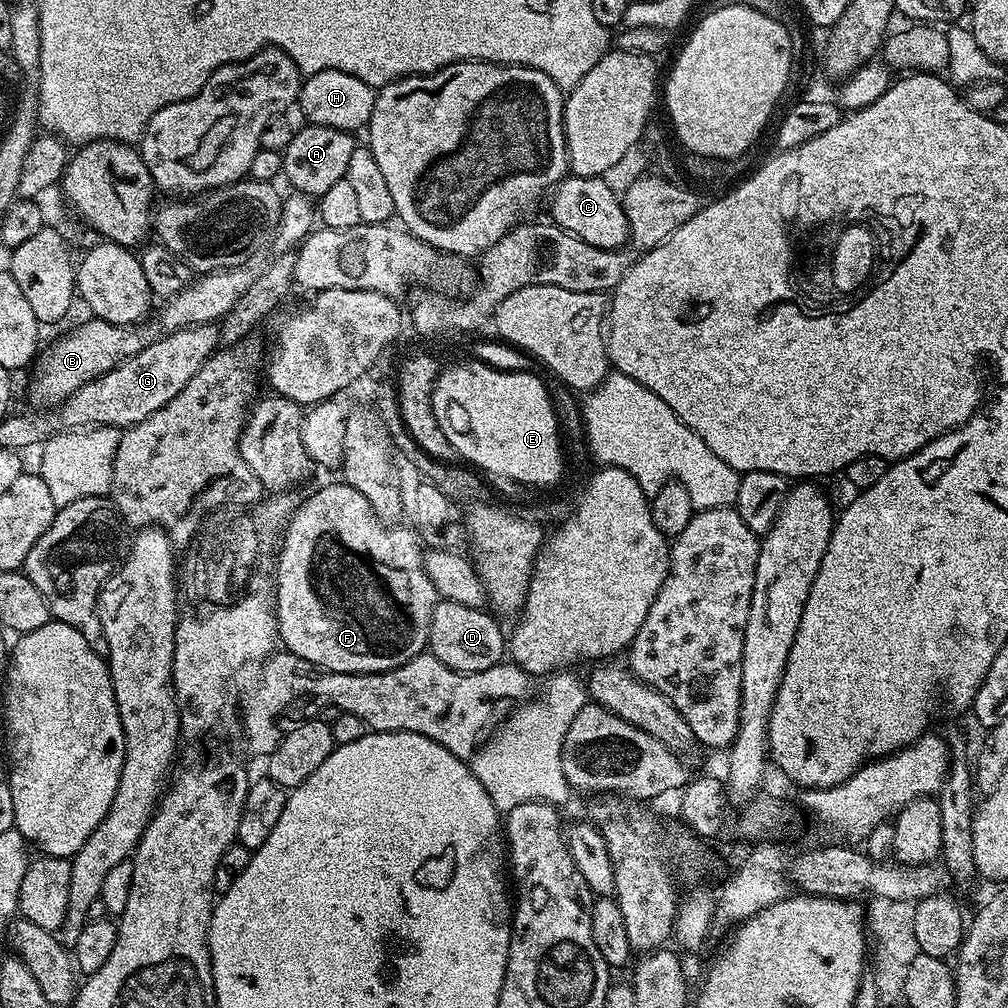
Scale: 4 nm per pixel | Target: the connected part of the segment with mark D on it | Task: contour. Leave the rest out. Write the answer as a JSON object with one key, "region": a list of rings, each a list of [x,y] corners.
{"region":[[[437,599],[430,618],[427,651],[438,662],[459,672],[481,672],[501,663],[506,656],[506,632],[500,629],[497,617],[484,608],[471,608],[462,602]]]}

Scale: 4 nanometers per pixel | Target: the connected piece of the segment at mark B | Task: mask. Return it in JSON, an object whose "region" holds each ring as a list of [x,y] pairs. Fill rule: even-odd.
{"region":[[[88,318],[85,324],[69,330],[60,336],[48,349],[39,353],[34,367],[31,369],[32,381],[28,384],[28,396],[36,405],[44,410],[55,409],[63,400],[70,398],[74,390],[86,386],[94,378],[114,370],[126,358],[146,350],[154,339],[154,333],[148,329],[147,323],[111,324],[105,320]]]}

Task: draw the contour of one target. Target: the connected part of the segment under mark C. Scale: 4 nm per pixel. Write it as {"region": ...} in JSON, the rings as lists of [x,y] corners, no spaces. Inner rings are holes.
{"region":[[[603,176],[564,177],[555,188],[551,189],[552,216],[551,223],[562,230],[582,238],[582,242],[590,242],[590,246],[598,246],[602,250],[614,250],[625,247],[629,243],[631,226],[628,224],[626,210],[621,197],[606,184]]]}

